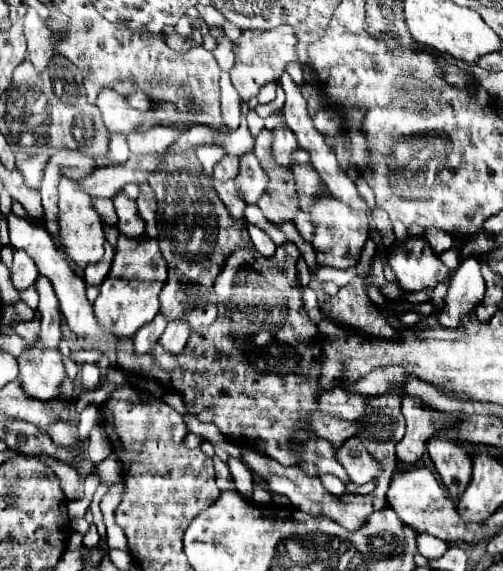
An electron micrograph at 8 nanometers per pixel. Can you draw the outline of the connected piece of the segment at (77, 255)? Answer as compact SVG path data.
M68 176L60 178L58 192L60 192L58 224L60 224L60 234L62 234L64 250L68 252L70 260L74 260L76 266L80 266L80 268L98 262L102 258L102 254L104 254L106 236L104 236L104 222L102 222L100 214L92 206L94 198L76 180L72 180Z

